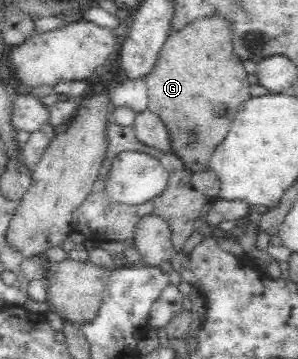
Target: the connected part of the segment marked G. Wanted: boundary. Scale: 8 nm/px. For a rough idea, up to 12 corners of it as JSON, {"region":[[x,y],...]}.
{"region":[[231,26],[171,32],[145,76],[170,152],[208,168],[248,74]]}

